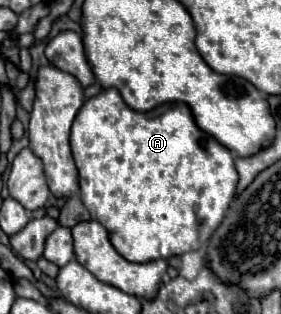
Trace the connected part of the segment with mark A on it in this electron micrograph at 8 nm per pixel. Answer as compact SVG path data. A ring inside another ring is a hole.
M115 88L103 90L97 96L89 98L81 106L79 114L75 116L75 122L73 122L73 128L71 128L71 150L73 150L77 170L79 170L79 196L81 196L83 204L87 206L91 218L107 228L107 232L111 236L111 244L115 246L115 250L125 260L131 260L131 262L151 262L151 260L157 260L157 258L181 256L181 254L185 254L189 250L201 250L207 244L207 240L211 238L211 232L215 232L215 228L219 228L219 224L223 222L223 216L225 216L227 208L229 208L231 200L235 198L235 188L237 188L239 174L235 170L231 150L227 150L221 142L217 142L211 134L203 132L195 124L195 116L193 116L191 108L185 102L169 102L169 104L161 104L161 106L149 110L149 112L137 112L137 110L131 110L123 102L121 94Z

